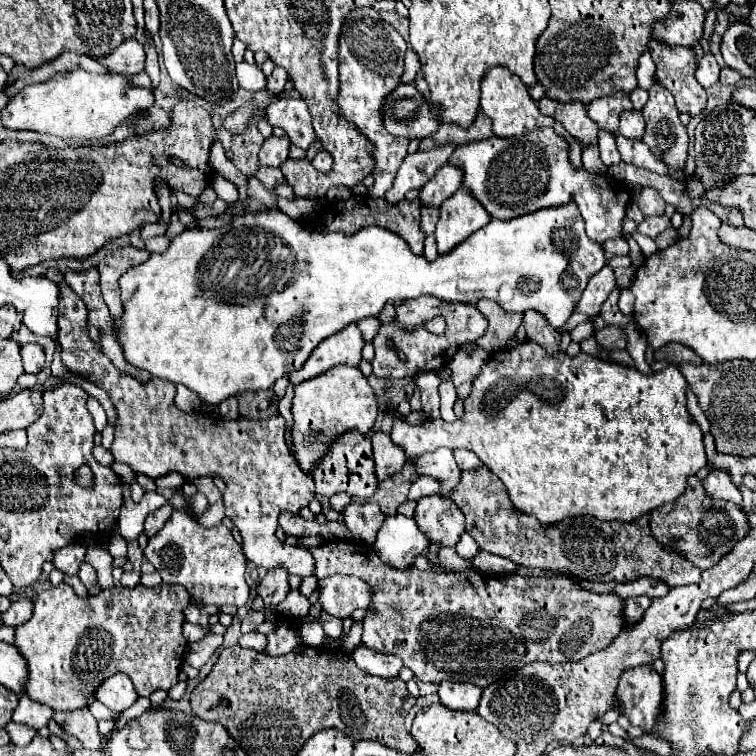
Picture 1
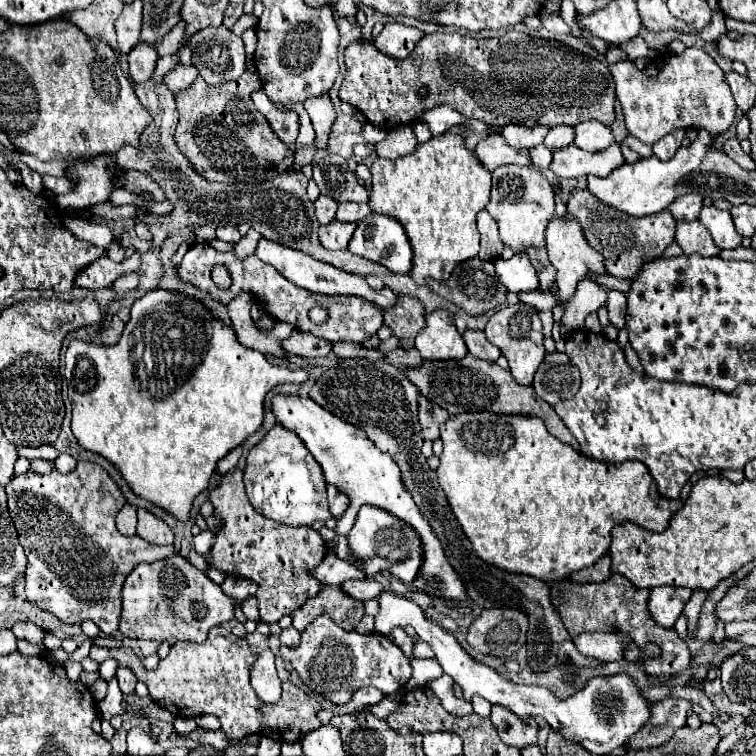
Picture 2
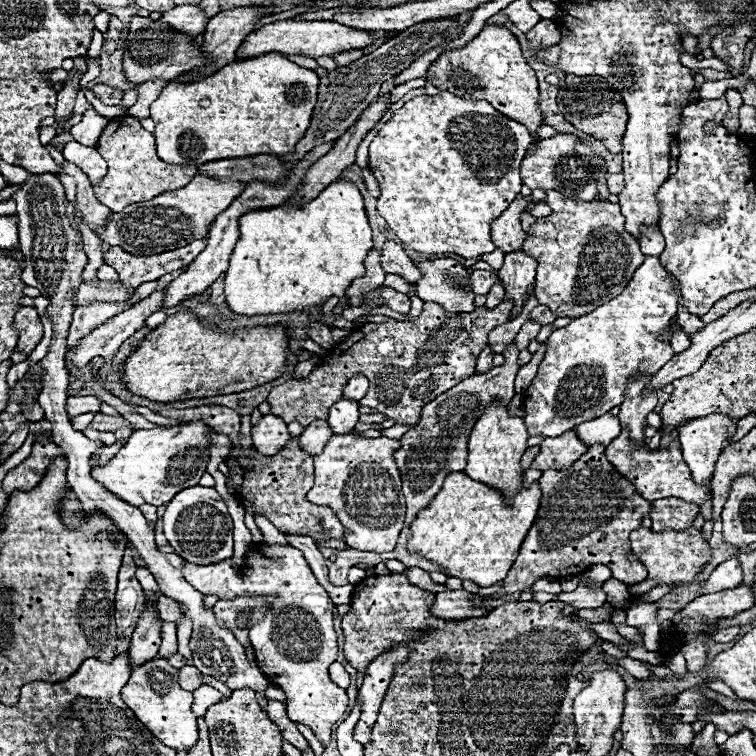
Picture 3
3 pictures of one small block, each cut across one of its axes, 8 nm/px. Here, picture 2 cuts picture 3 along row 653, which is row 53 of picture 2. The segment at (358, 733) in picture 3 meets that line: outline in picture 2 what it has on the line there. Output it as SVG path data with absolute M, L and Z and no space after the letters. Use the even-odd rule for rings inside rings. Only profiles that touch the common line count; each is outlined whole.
M386 24L384 30L374 38L374 46L392 58L408 56L414 46L424 38L424 32L416 26L404 24Z

